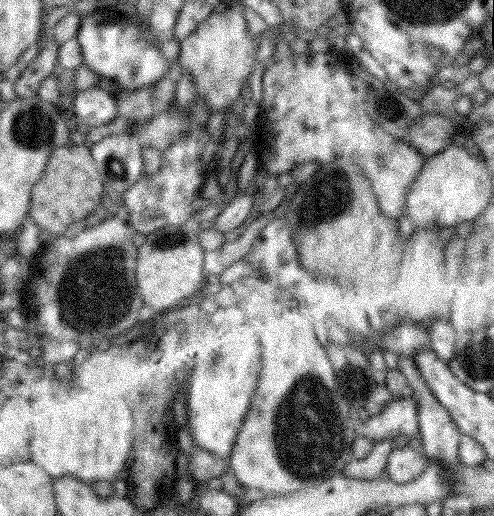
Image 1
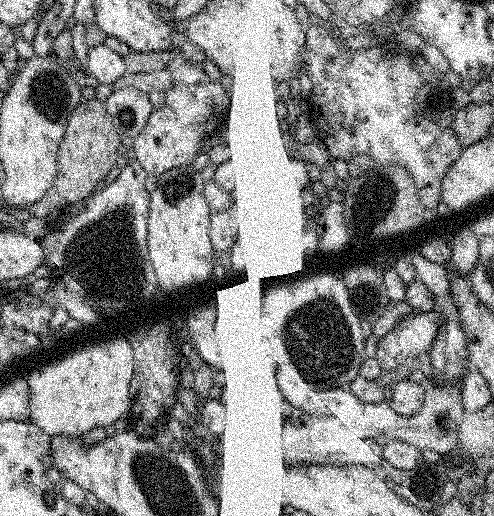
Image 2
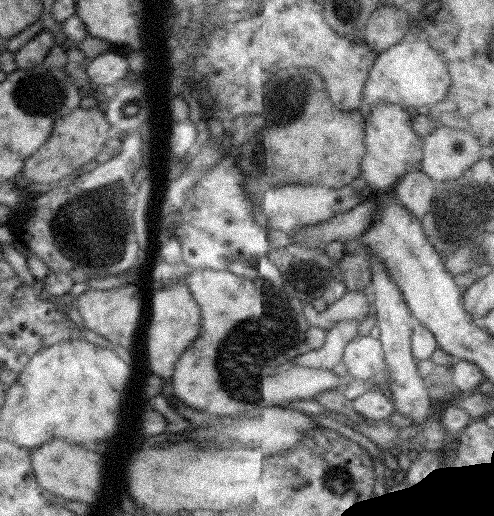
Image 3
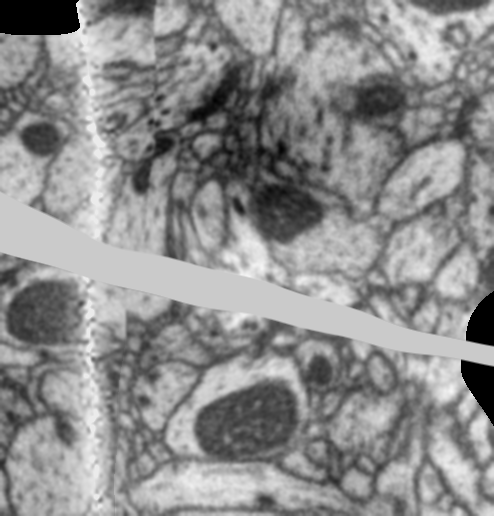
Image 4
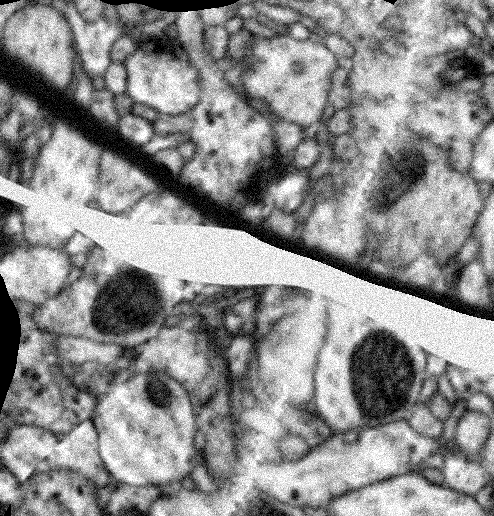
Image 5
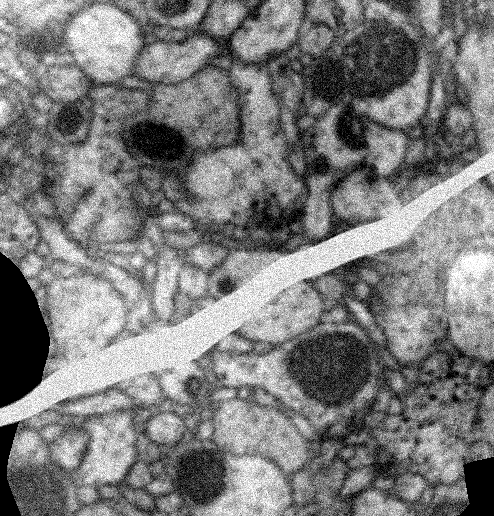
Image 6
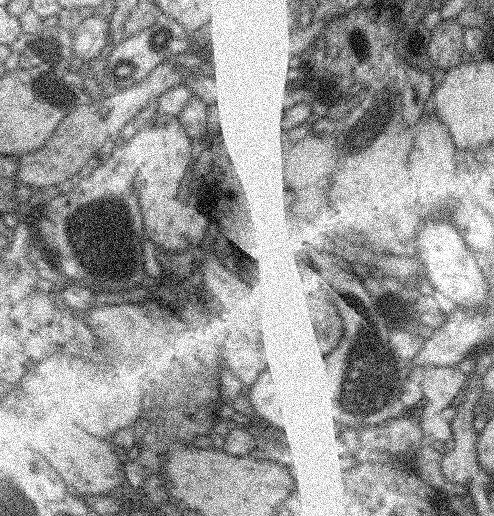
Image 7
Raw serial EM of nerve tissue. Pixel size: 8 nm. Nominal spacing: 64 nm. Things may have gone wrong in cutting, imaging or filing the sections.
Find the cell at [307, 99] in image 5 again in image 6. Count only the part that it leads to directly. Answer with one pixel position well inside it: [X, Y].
[85, 311]

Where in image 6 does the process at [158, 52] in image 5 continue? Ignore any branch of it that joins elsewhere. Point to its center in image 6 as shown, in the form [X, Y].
[112, 449]

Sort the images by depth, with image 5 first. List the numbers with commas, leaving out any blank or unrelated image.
5, 4, 2, 1, 3, 6, 7

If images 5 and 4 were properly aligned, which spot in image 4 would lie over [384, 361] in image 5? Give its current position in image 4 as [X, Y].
[248, 413]

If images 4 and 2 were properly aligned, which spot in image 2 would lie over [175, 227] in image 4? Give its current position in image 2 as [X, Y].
[217, 267]

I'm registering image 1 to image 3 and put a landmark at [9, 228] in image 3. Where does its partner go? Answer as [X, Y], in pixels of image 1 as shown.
[26, 297]

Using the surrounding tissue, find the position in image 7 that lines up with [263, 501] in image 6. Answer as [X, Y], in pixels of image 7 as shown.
[3, 130]

